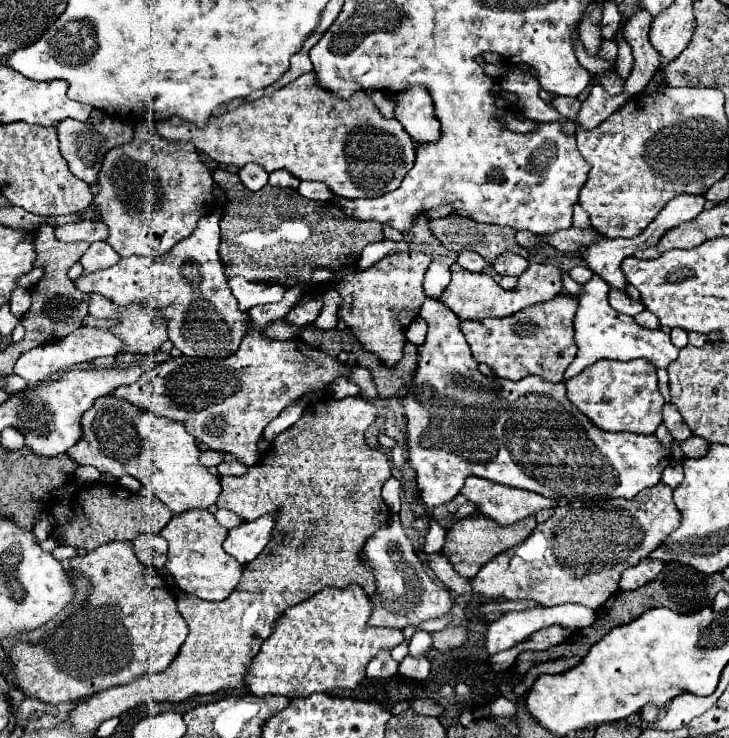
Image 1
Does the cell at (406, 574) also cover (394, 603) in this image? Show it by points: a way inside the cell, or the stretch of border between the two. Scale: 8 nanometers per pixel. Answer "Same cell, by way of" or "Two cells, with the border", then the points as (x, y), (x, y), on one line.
Same cell, by way of (408, 596)

